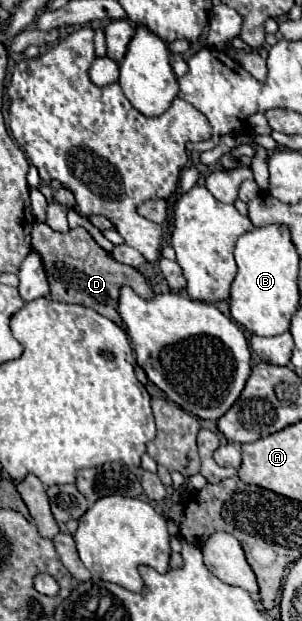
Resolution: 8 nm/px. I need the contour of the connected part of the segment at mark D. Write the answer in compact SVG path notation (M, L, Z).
M35 222L31 236L33 236L33 250L41 256L53 300L93 308L95 312L103 314L105 318L113 320L117 326L125 330L121 316L117 314L121 286L133 288L141 298L153 298L155 294L149 282L145 280L145 276L137 268L131 268L113 260L113 256L107 254L85 228L75 228L75 230L69 230L67 234L61 234L61 232L49 230L45 222Z

